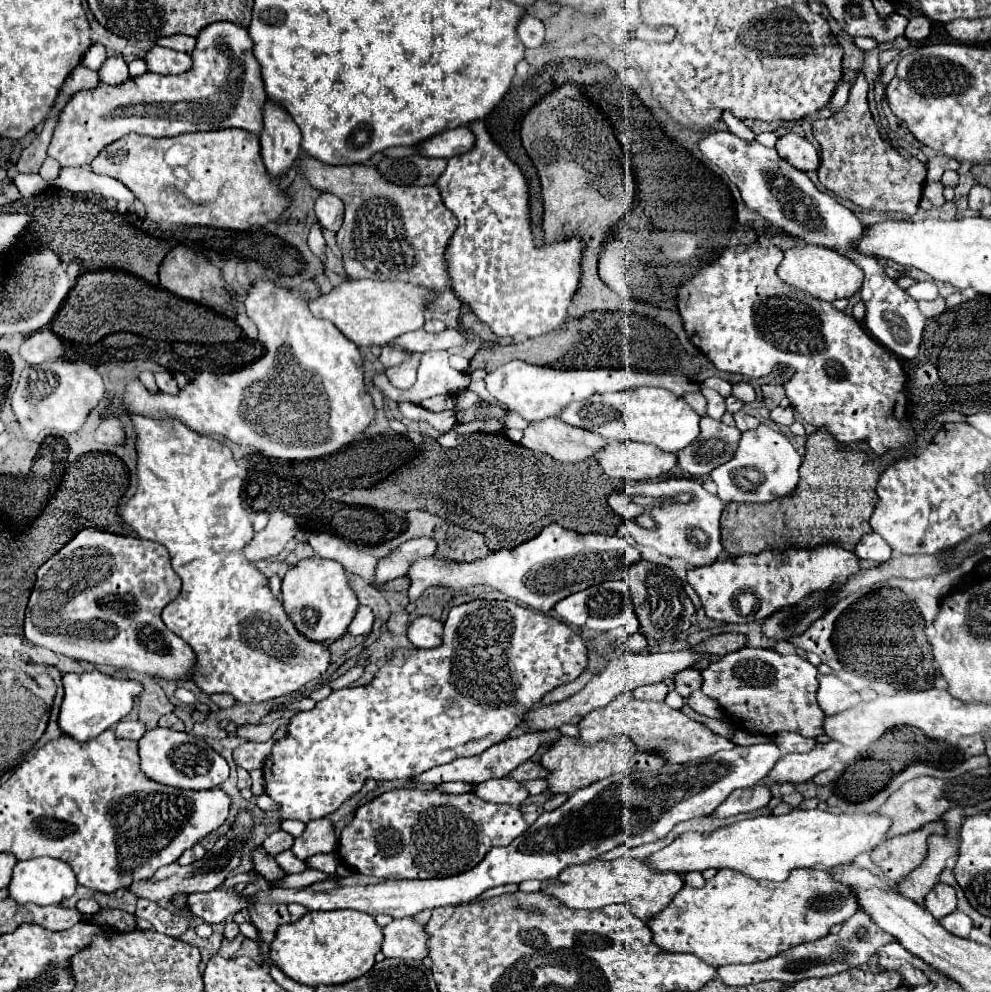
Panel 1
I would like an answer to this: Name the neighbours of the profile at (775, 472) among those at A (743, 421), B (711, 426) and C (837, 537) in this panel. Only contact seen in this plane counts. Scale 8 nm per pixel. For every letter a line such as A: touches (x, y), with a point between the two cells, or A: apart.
A: touches (750, 429)
B: touches (730, 457)
C: touches (775, 498)

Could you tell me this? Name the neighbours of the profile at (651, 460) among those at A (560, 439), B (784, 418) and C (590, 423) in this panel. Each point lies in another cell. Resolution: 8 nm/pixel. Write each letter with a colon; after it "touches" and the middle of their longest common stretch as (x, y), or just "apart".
A: touches (599, 448)
B: apart
C: touches (644, 442)

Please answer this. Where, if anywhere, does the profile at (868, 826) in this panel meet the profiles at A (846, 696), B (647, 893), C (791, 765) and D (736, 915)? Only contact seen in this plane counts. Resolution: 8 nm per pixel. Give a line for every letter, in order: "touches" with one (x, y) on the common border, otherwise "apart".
A: apart
B: touches (696, 832)
C: apart
D: touches (769, 880)

